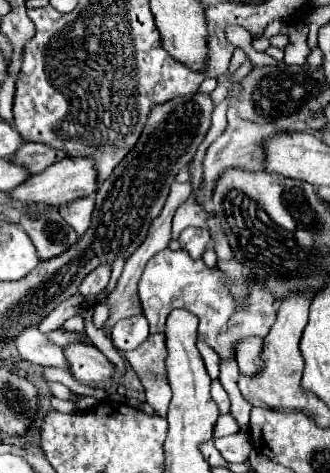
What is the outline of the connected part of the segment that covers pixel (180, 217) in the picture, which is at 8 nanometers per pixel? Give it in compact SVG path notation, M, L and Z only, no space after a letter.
M192 199L184 201L178 207L178 211L174 215L174 221L172 221L172 239L178 239L180 231L190 227L190 225L206 227L206 217L208 217L208 213L198 203L194 203Z

